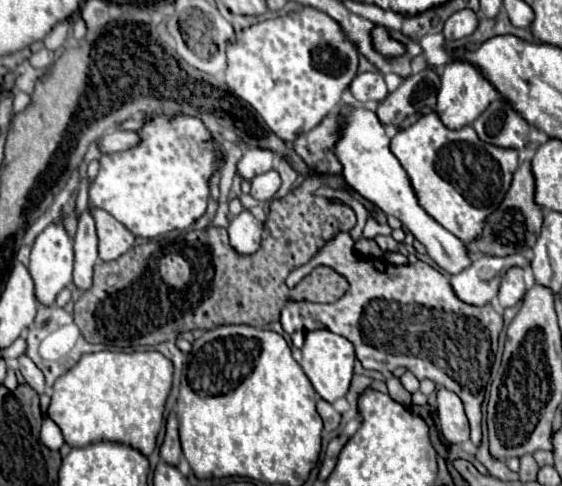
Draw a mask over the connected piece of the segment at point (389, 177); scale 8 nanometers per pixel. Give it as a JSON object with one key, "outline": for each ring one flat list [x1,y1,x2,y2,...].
{"outline":[[349,103,339,107,339,139,335,141,333,153,343,165,343,177,347,185,355,189,359,195,363,195,367,201,371,201,375,207,379,207,385,215,395,215,397,219,401,219,401,223,415,235,415,239,419,239,427,247,429,257,441,269,445,269,449,275,455,275,461,273,467,265,471,265,463,241,457,239,453,233,449,233,445,227,441,227,417,203,409,177,401,167,401,163,397,161,397,157,391,153,385,127,373,111,353,107]]}

